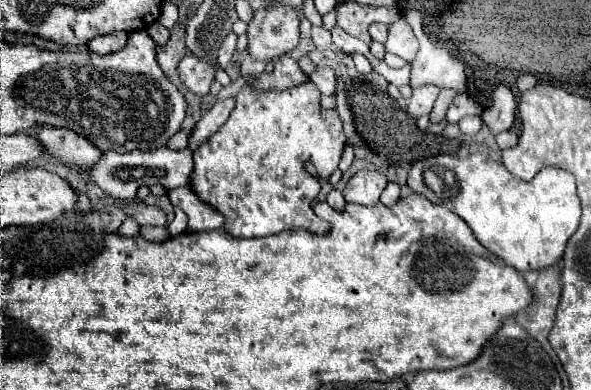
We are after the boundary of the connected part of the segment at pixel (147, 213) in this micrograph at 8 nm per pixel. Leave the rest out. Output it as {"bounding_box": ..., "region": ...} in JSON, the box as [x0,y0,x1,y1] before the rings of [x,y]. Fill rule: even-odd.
{"bounding_box":[127,205,167,225],"region":[[[129,205],[127,213],[135,217],[139,225],[165,225],[167,223],[167,213],[161,207],[155,205]]]}

